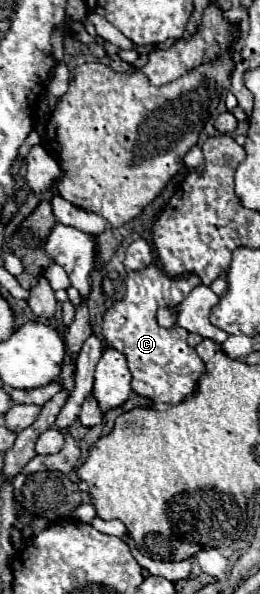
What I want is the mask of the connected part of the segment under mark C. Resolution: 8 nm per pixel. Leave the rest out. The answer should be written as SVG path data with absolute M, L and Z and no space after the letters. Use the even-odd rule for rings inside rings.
M150 264L144 270L128 272L126 278L126 294L120 302L106 312L102 322L102 334L108 346L120 350L132 374L132 390L152 402L168 402L178 404L182 398L194 392L200 374L204 372L204 364L198 358L196 350L186 344L188 332L182 328L160 328L156 324L158 306L174 306L180 304L196 286L202 284L200 276L184 274L184 276L168 276L160 266Z

